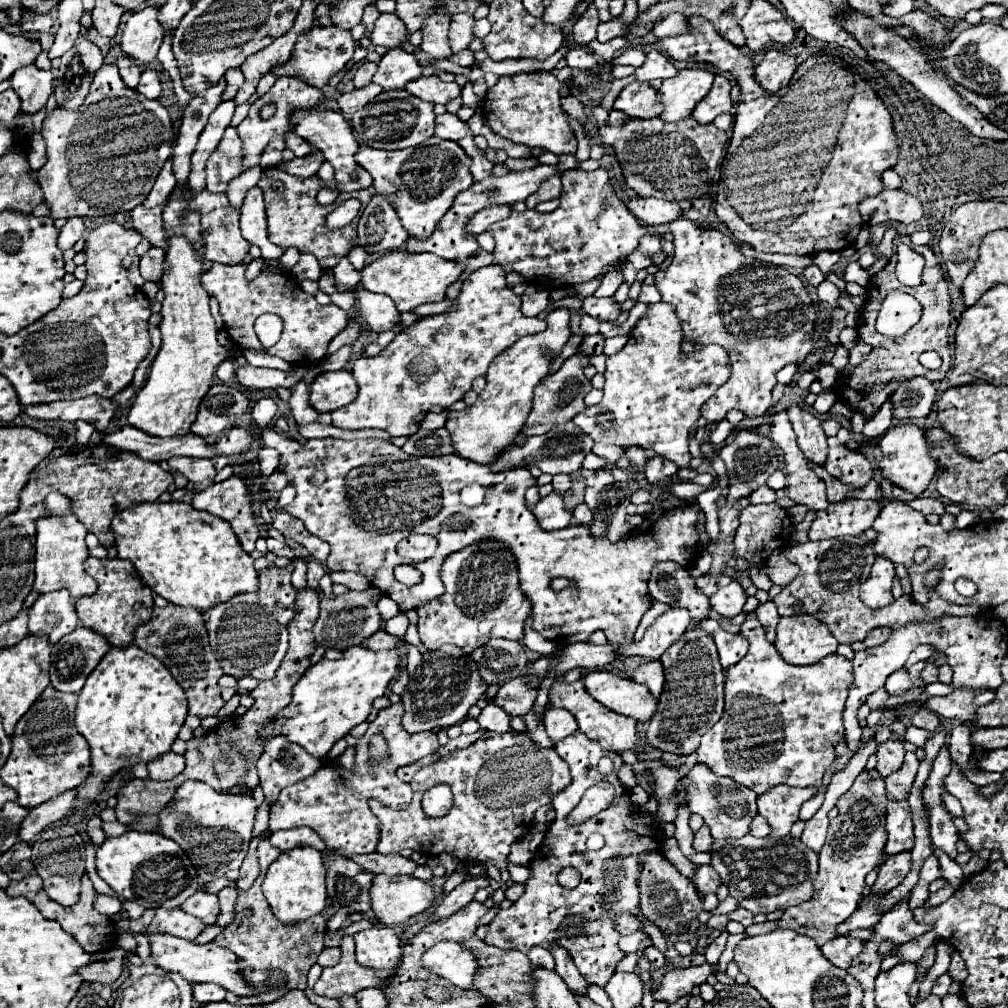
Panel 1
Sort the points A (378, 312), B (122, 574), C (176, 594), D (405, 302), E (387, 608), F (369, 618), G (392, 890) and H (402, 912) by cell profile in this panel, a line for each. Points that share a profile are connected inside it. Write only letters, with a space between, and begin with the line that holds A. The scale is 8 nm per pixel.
A
B
C
D
E
F
G H

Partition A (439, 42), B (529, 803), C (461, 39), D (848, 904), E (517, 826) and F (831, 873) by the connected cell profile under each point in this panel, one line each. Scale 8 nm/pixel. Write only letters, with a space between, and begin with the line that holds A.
A
B E
C
D F

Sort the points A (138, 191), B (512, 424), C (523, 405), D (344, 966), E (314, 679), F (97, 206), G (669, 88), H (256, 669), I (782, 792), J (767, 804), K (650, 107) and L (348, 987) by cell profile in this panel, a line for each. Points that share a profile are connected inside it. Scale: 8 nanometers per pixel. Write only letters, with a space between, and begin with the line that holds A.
A F
B C
D L
E
G
H
I J
K

